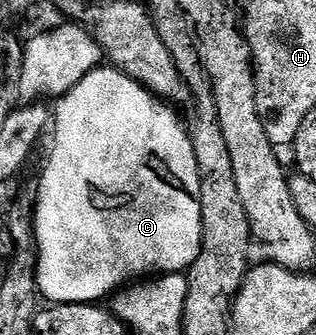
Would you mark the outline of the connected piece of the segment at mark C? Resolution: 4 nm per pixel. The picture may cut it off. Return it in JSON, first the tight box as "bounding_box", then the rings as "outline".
{"bounding_box":[34,67,202,305],"outline":[[[113,67],[93,69],[72,91],[57,98],[52,113],[52,137],[54,146],[42,173],[42,182],[36,188],[34,202],[34,238],[38,240],[38,291],[47,302],[56,305],[89,305],[109,298],[115,291],[135,279],[146,279],[151,275],[182,273],[200,255],[202,246],[202,220],[200,219],[200,175],[196,167],[196,155],[192,151],[187,126],[169,109],[163,98],[155,97],[140,83],[133,81]]]}

